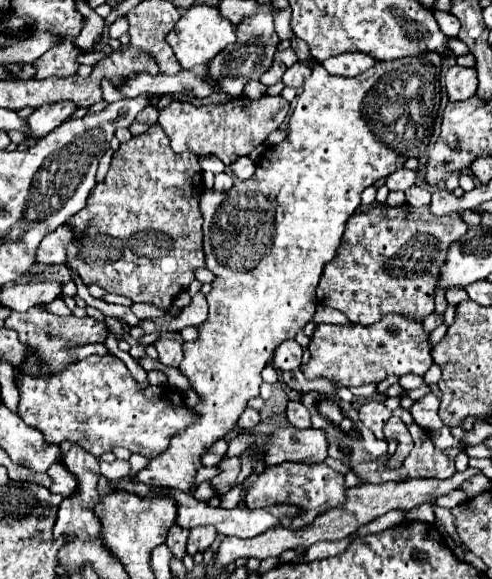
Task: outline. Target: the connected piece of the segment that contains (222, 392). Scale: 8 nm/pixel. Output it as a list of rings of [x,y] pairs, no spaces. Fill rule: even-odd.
[[[425,53],[425,55],[419,55],[419,57],[413,57],[413,59],[397,59],[397,61],[385,61],[385,63],[375,63],[369,71],[357,75],[357,77],[333,77],[329,75],[321,65],[315,65],[313,67],[313,73],[305,79],[305,85],[303,85],[303,91],[297,99],[297,107],[289,119],[289,127],[287,127],[287,137],[279,143],[279,145],[273,145],[269,147],[261,159],[255,163],[257,169],[253,173],[251,179],[247,181],[235,181],[233,187],[229,191],[205,191],[201,195],[201,201],[199,201],[199,207],[201,207],[201,213],[203,213],[203,251],[205,251],[205,265],[207,269],[215,275],[215,281],[211,283],[211,291],[207,293],[207,303],[209,303],[209,317],[205,323],[199,325],[199,337],[191,343],[183,343],[183,361],[179,365],[179,371],[189,379],[189,385],[191,389],[199,395],[199,403],[193,407],[193,413],[199,415],[197,423],[195,425],[189,425],[185,427],[183,431],[179,431],[177,435],[173,435],[167,451],[159,453],[157,457],[153,457],[149,461],[149,465],[145,469],[141,469],[137,475],[135,475],[135,481],[137,483],[145,483],[149,485],[151,489],[161,489],[161,487],[171,487],[171,489],[179,489],[179,491],[185,491],[185,493],[193,493],[195,491],[195,475],[197,471],[201,469],[201,457],[207,453],[209,447],[213,447],[215,441],[223,439],[237,423],[241,411],[247,407],[247,401],[257,397],[259,395],[259,385],[261,385],[261,371],[263,367],[271,361],[273,357],[273,351],[275,347],[285,341],[285,339],[291,339],[295,337],[295,333],[311,321],[313,313],[315,313],[315,307],[317,307],[317,301],[315,301],[315,289],[317,289],[317,283],[319,283],[319,277],[325,269],[325,265],[335,257],[335,251],[339,247],[339,241],[341,241],[341,235],[345,231],[345,223],[347,219],[357,211],[357,207],[361,205],[361,193],[365,187],[373,185],[377,179],[381,177],[387,177],[391,175],[393,171],[397,169],[403,169],[403,163],[405,159],[409,157],[419,157],[419,155],[425,155],[425,149],[429,145],[429,137],[433,133],[433,123],[435,123],[435,117],[437,117],[437,111],[439,111],[439,99],[441,99],[441,87],[439,87],[439,71],[441,71],[441,55],[439,53]]]

